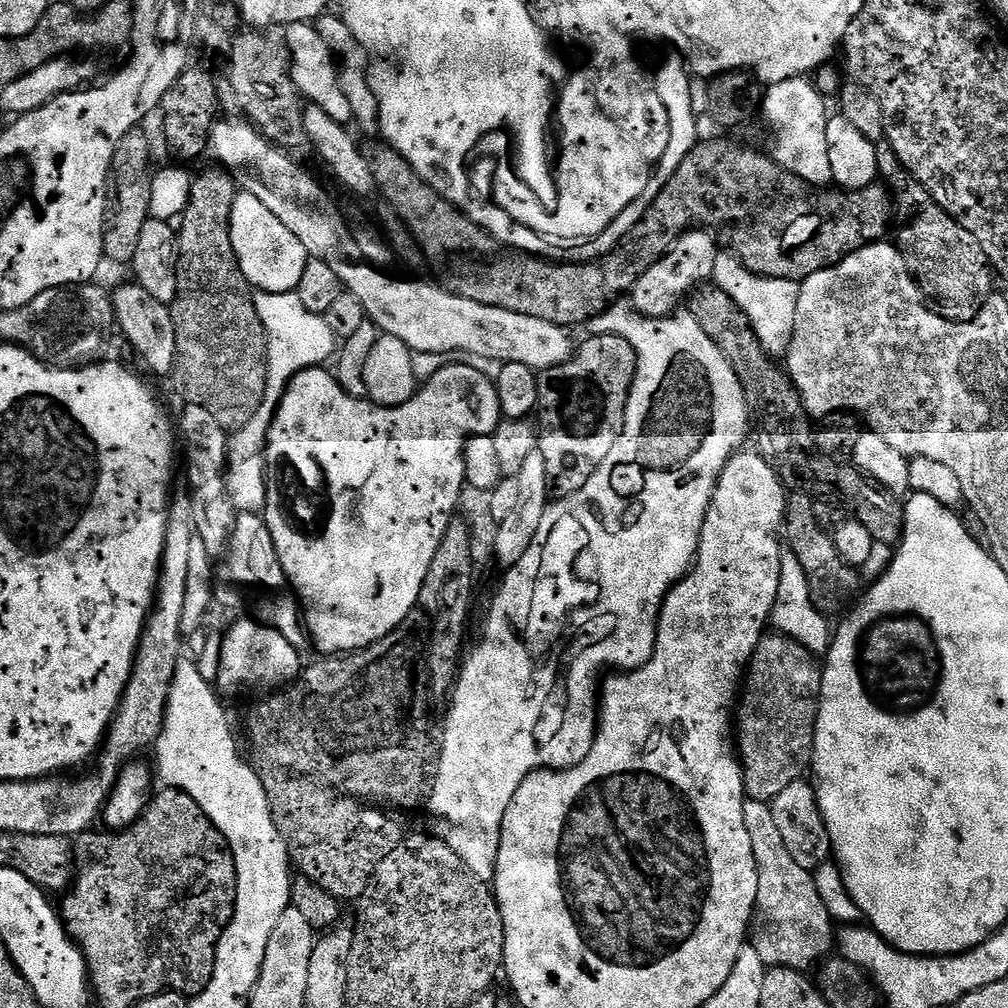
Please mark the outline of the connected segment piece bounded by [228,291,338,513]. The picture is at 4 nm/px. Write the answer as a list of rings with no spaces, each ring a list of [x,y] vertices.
[[[257,291],[252,301],[268,335],[266,394],[254,418],[250,418],[246,426],[242,426],[228,437],[228,492],[232,495],[233,504],[246,506],[247,511],[259,513],[268,499],[264,485],[264,455],[268,446],[268,431],[276,416],[276,407],[284,397],[288,384],[299,372],[327,365],[327,360],[333,359],[338,341],[330,326],[326,326],[323,315],[306,310],[306,306],[302,306],[295,292]]]

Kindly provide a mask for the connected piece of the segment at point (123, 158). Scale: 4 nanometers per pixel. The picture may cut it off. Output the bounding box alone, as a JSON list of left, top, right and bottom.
[104,127,154,265]

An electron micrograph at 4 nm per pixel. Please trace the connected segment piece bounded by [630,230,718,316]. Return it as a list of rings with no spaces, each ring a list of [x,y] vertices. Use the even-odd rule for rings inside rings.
[[[689,230],[677,240],[662,259],[654,262],[631,290],[630,304],[637,312],[650,316],[672,314],[693,288],[711,281],[718,253],[718,240],[707,230]]]

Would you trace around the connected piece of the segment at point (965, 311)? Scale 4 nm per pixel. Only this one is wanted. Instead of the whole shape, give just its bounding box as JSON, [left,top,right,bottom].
[898,206,994,324]

